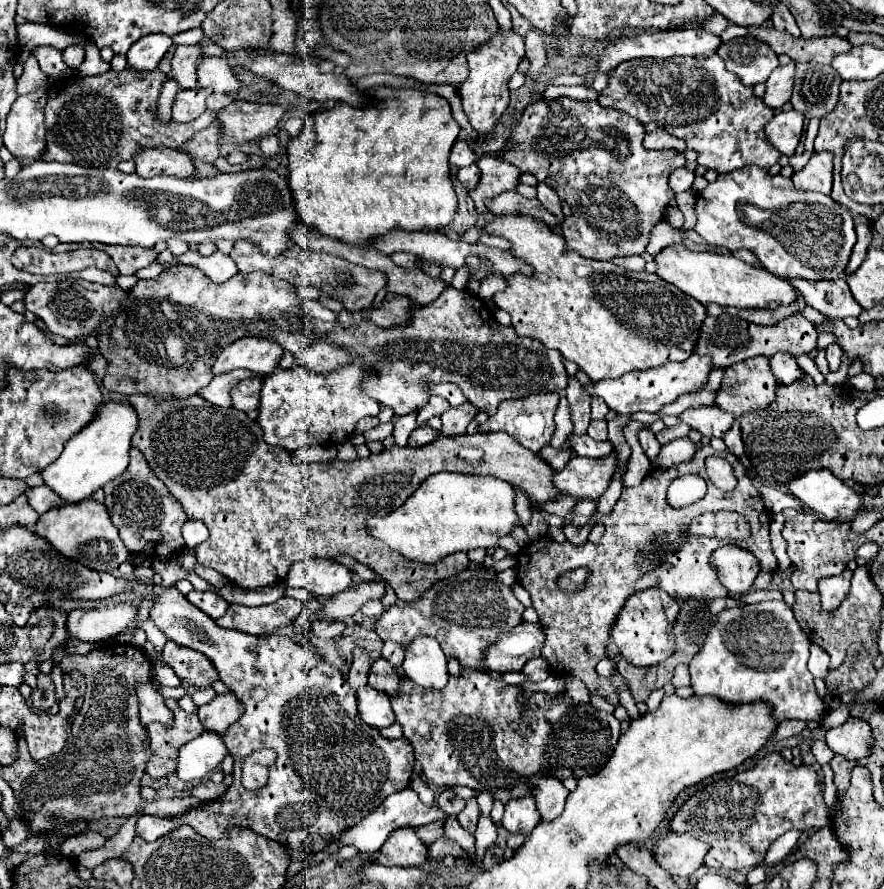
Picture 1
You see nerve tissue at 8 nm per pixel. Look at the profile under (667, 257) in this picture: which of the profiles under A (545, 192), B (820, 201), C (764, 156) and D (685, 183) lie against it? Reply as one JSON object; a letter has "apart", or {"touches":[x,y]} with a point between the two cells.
{"A":"apart","B":{"touches":[774,273]},"C":"apart","D":"apart"}

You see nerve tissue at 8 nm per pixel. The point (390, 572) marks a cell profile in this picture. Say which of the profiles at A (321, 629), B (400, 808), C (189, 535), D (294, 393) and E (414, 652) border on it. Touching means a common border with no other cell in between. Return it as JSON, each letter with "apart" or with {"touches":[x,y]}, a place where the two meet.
{"A":"apart","B":"apart","C":{"touches":[204,525]},"D":{"touches":[269,443]},"E":"apart"}

